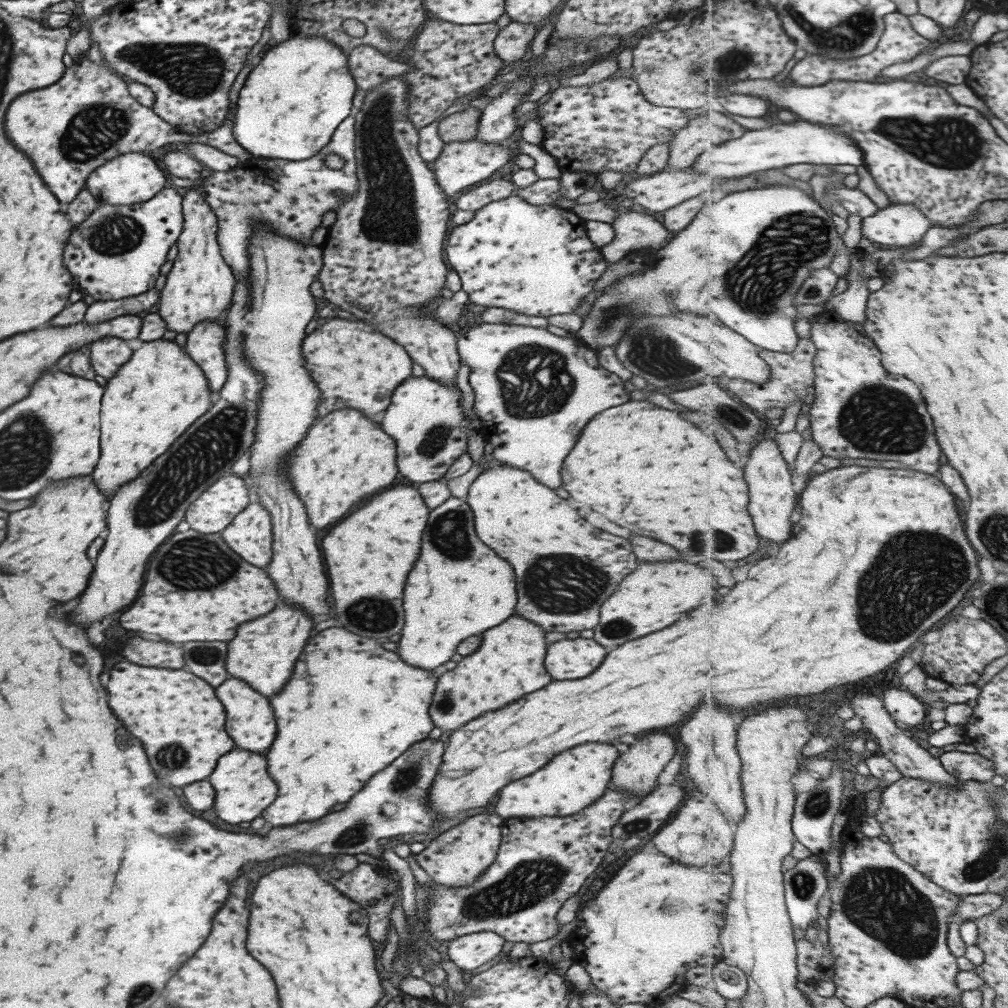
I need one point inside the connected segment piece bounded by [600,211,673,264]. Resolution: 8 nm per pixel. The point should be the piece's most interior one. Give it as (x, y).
(633, 231)

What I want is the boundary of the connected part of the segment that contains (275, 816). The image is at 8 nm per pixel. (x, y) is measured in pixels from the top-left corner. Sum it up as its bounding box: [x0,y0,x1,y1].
[261,628,435,826]

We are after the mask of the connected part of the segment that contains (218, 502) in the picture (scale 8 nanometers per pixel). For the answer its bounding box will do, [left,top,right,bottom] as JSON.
[185,474,249,533]

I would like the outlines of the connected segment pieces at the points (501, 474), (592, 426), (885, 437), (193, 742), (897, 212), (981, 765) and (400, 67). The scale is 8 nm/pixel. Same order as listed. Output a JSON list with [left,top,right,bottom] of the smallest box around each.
[[466,461,637,632],[559,402,759,560],[809,319,943,474],[105,662,233,786],[862,204,932,248],[940,752,997,782],[347,45,409,92]]

